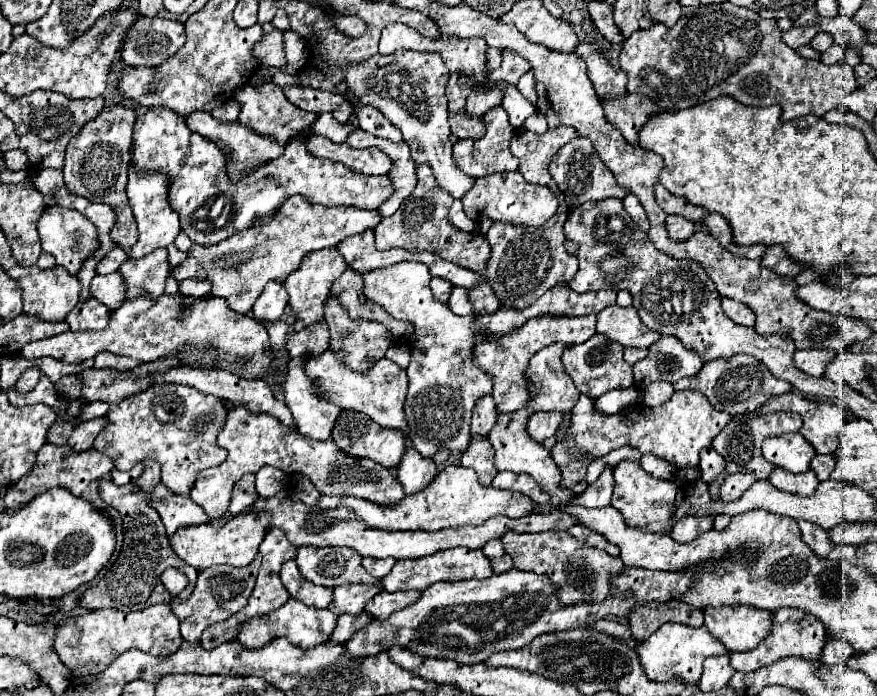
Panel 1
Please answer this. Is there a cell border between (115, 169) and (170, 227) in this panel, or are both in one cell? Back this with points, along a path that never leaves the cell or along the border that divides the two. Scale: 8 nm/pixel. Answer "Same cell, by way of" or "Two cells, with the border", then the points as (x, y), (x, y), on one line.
Two cells, with the border (128, 252), (138, 240), (138, 226), (134, 221), (129, 199), (126, 195), (128, 169), (130, 167)

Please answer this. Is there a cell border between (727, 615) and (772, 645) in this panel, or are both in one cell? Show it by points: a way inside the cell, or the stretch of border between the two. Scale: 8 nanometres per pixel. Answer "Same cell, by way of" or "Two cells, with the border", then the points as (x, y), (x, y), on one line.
Two cells, with the border (729, 652), (747, 651), (755, 649), (759, 645), (759, 642), (762, 642), (770, 634), (771, 611)

